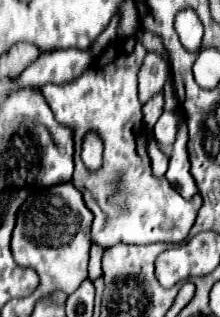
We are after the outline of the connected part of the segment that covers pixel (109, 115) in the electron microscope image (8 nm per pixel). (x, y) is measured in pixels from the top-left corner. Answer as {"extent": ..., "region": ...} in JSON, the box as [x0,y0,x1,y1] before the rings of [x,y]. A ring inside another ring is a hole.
{"extent":[40,36,202,248],"region":[[[130,36],[126,40],[120,38],[120,40],[110,42],[102,50],[102,54],[76,80],[64,82],[64,84],[46,84],[40,88],[48,106],[54,112],[54,118],[64,126],[74,128],[76,168],[74,168],[72,184],[82,192],[86,208],[94,214],[90,240],[92,240],[92,244],[98,244],[102,248],[116,246],[118,242],[124,242],[124,244],[154,244],[154,242],[178,244],[188,236],[190,228],[196,222],[196,214],[202,206],[200,194],[196,194],[192,200],[184,200],[166,178],[158,178],[152,174],[150,158],[146,154],[148,138],[142,130],[142,126],[144,126],[142,124],[142,104],[138,102],[138,92],[136,92],[136,74],[140,70],[144,56],[146,56],[146,48],[140,44],[140,40],[136,36]],[[88,132],[96,132],[104,144],[104,162],[102,162],[100,170],[88,170],[88,168],[84,168],[84,164],[80,160],[82,140]]]}

